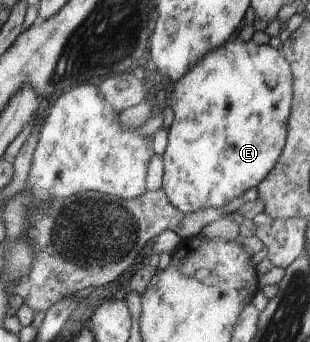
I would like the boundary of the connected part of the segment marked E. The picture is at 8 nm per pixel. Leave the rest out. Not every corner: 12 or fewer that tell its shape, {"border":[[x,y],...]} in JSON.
{"border":[[227,40],[175,83],[162,190],[223,208],[279,161],[281,49]]}

